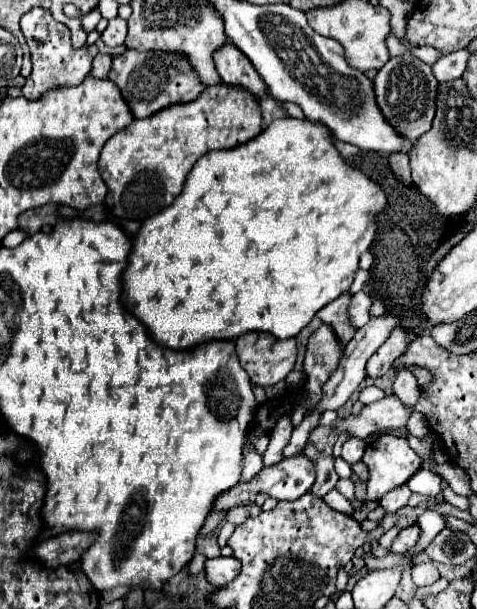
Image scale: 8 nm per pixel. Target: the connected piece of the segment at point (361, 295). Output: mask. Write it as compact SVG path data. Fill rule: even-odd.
M358 291L352 295L350 305L348 305L348 315L350 315L350 325L354 329L360 329L368 323L370 305L372 305L372 297L366 291Z

